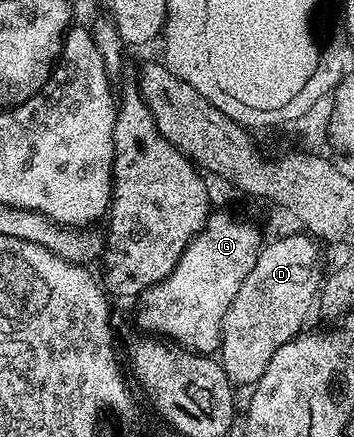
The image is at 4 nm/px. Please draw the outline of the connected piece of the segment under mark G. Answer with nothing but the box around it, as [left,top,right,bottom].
[134,213,264,355]

